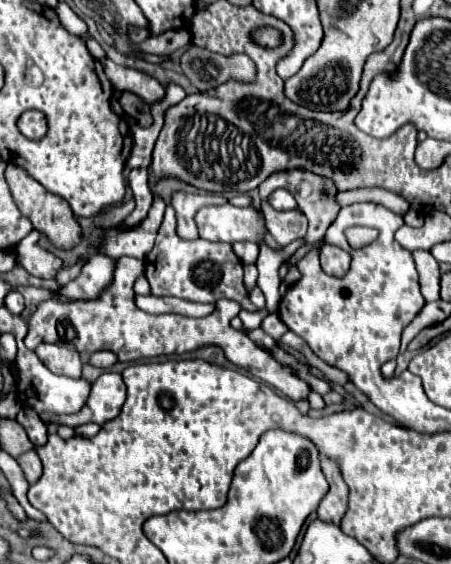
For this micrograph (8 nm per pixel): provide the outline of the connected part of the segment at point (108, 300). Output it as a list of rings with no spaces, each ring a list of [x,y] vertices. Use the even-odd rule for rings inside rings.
[[[119,257],[115,267],[113,283],[107,291],[101,293],[95,301],[85,303],[59,303],[53,299],[41,301],[37,309],[27,319],[29,333],[25,337],[27,349],[35,349],[39,343],[71,343],[77,351],[101,351],[101,349],[113,349],[119,355],[119,361],[137,361],[143,357],[157,357],[157,355],[171,355],[171,353],[187,353],[203,345],[219,345],[227,359],[243,369],[249,369],[257,379],[269,383],[279,393],[291,397],[293,401],[305,401],[311,393],[311,387],[295,375],[295,371],[287,365],[281,365],[271,351],[261,349],[255,345],[245,333],[235,331],[229,325],[229,299],[219,299],[217,309],[201,319],[185,317],[177,313],[165,313],[165,315],[151,315],[141,311],[133,297],[133,285],[143,275],[143,261],[133,257]]]

